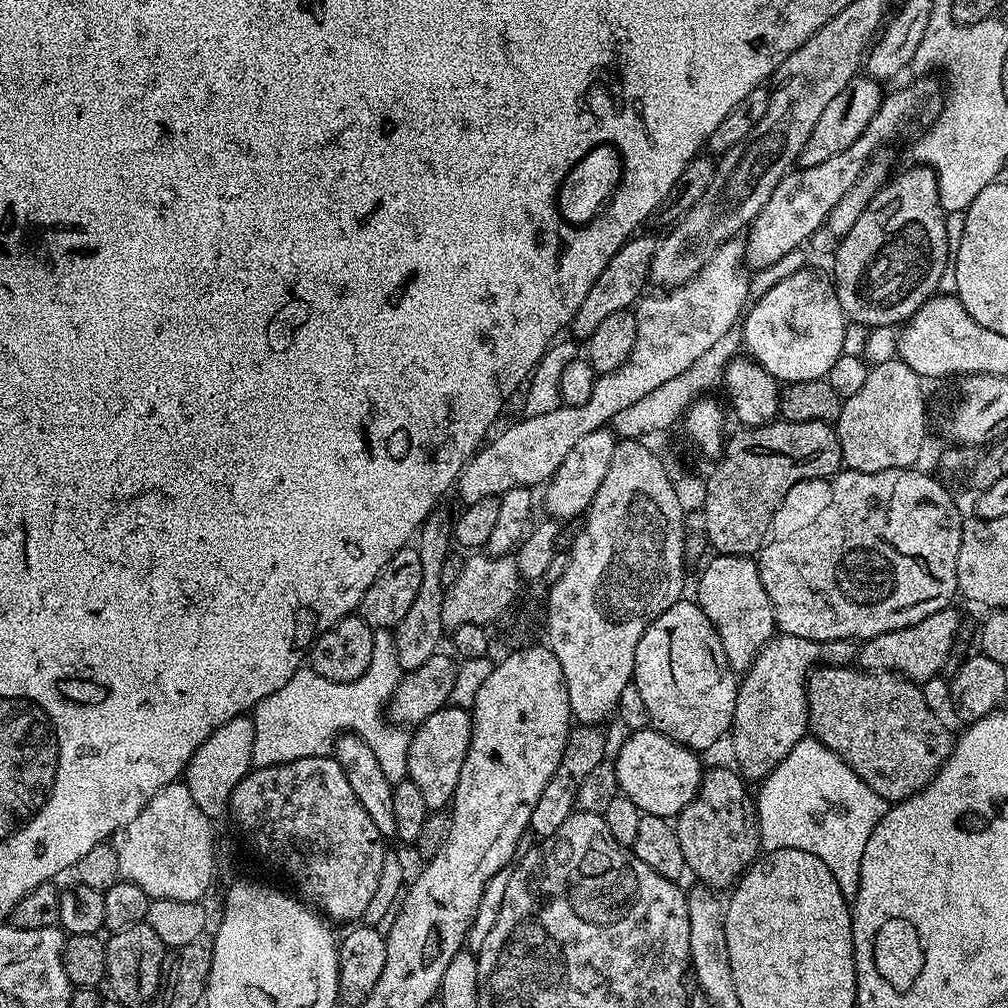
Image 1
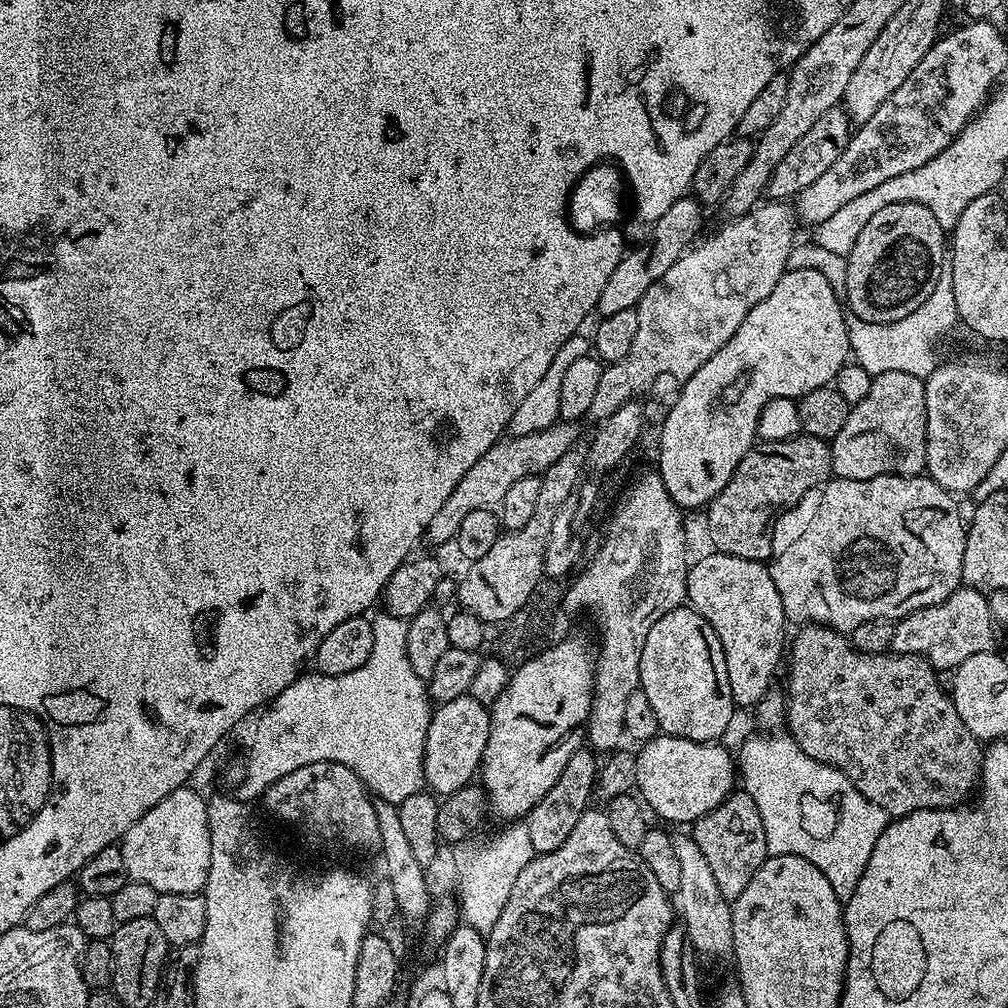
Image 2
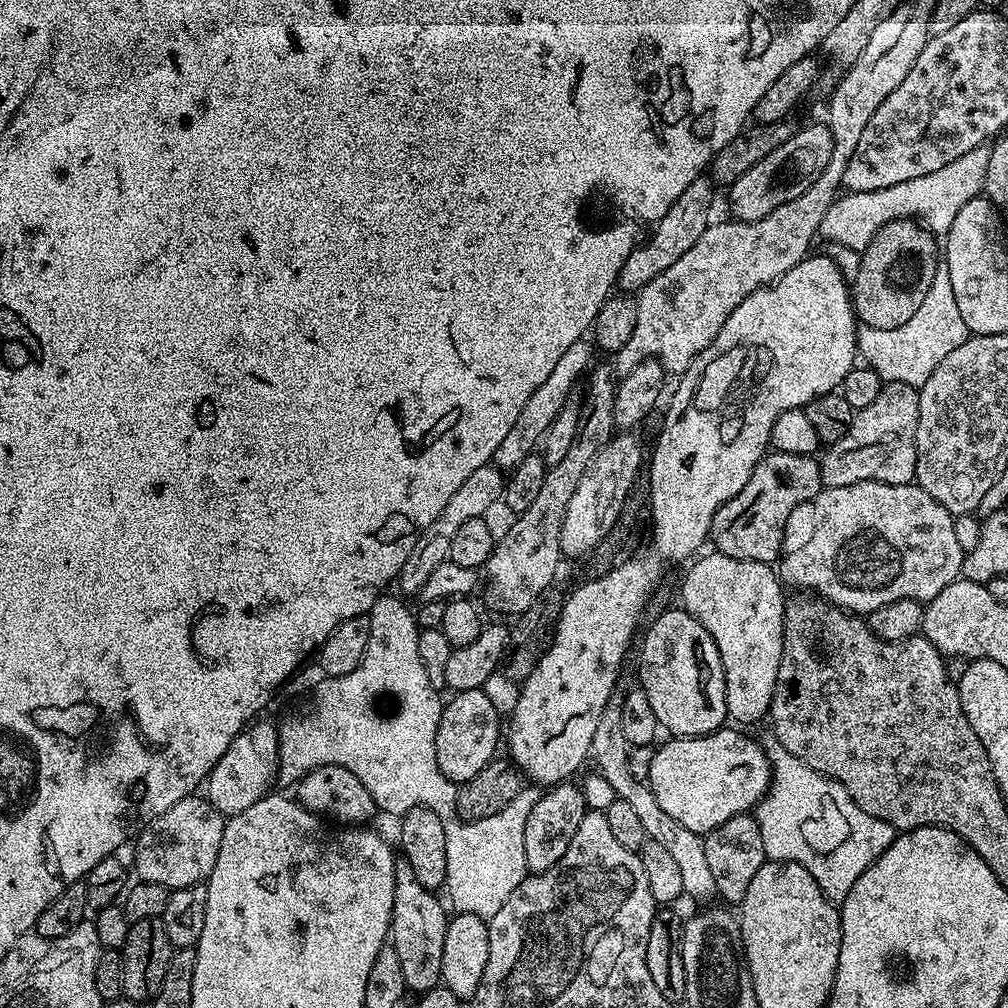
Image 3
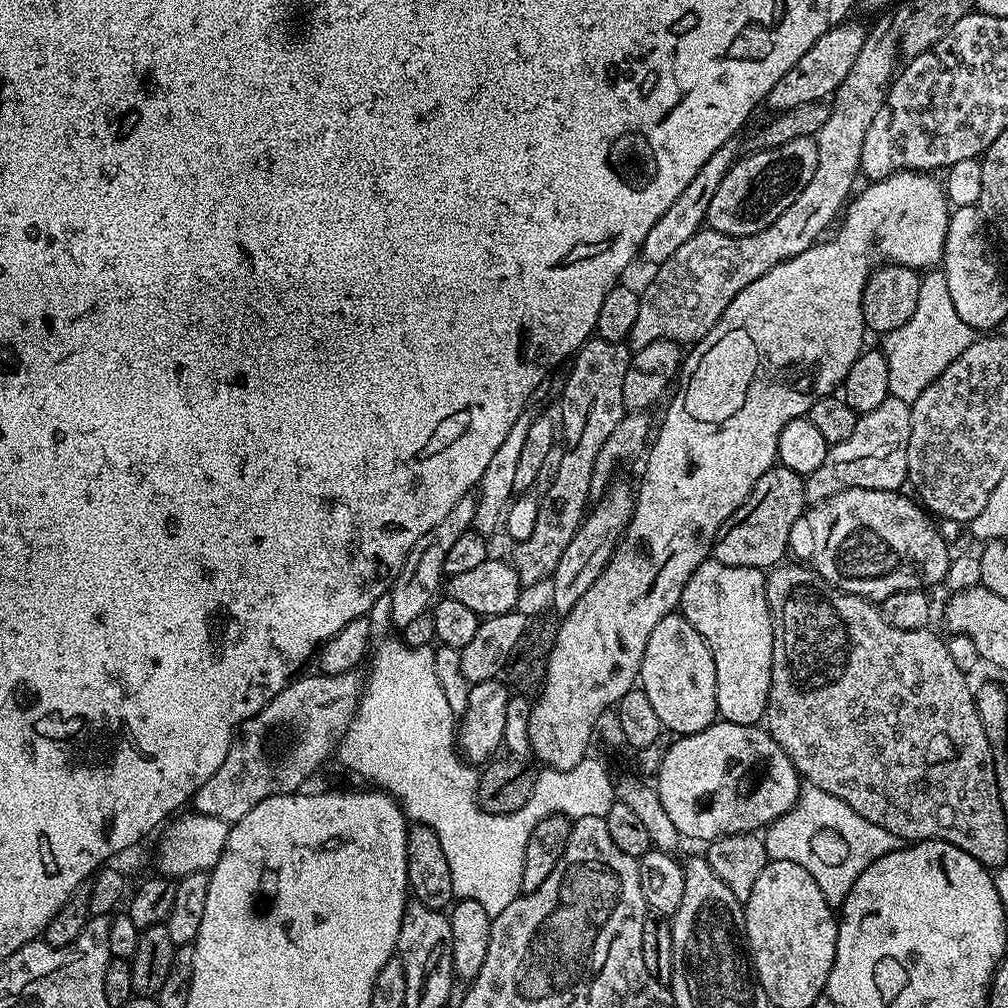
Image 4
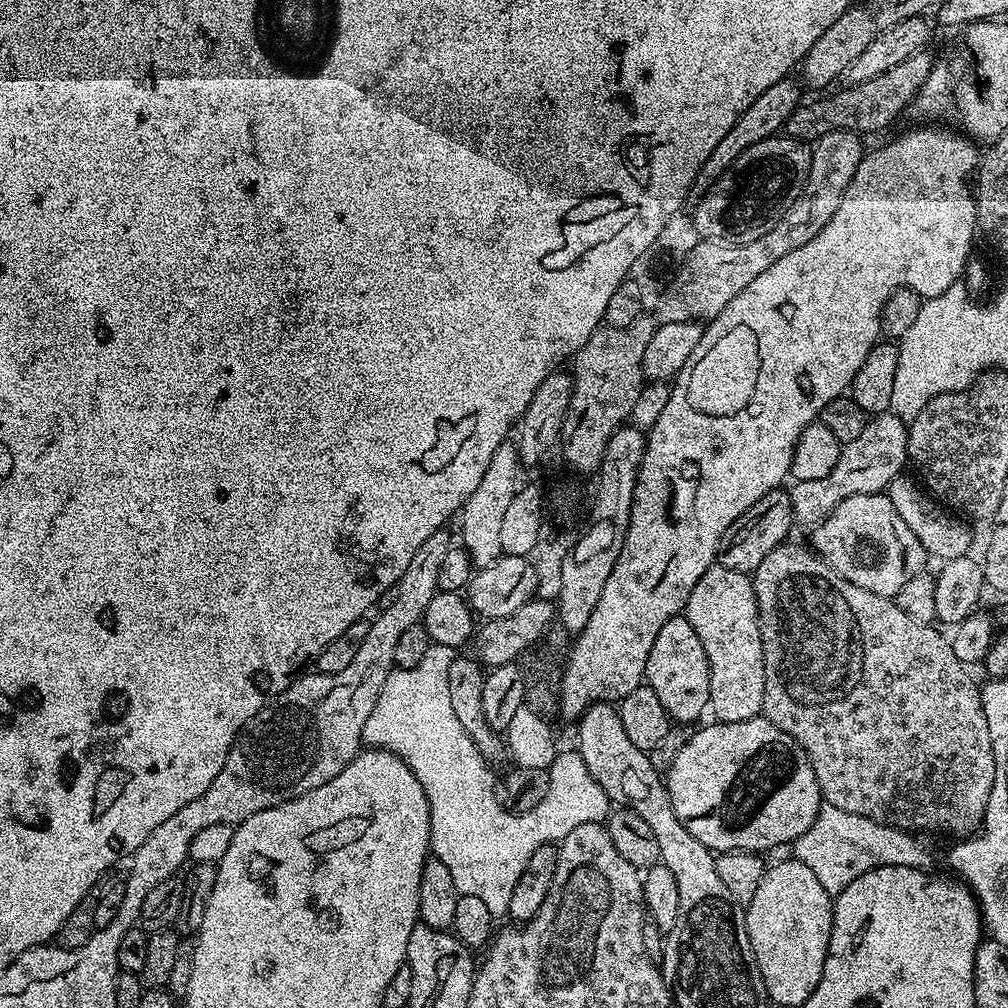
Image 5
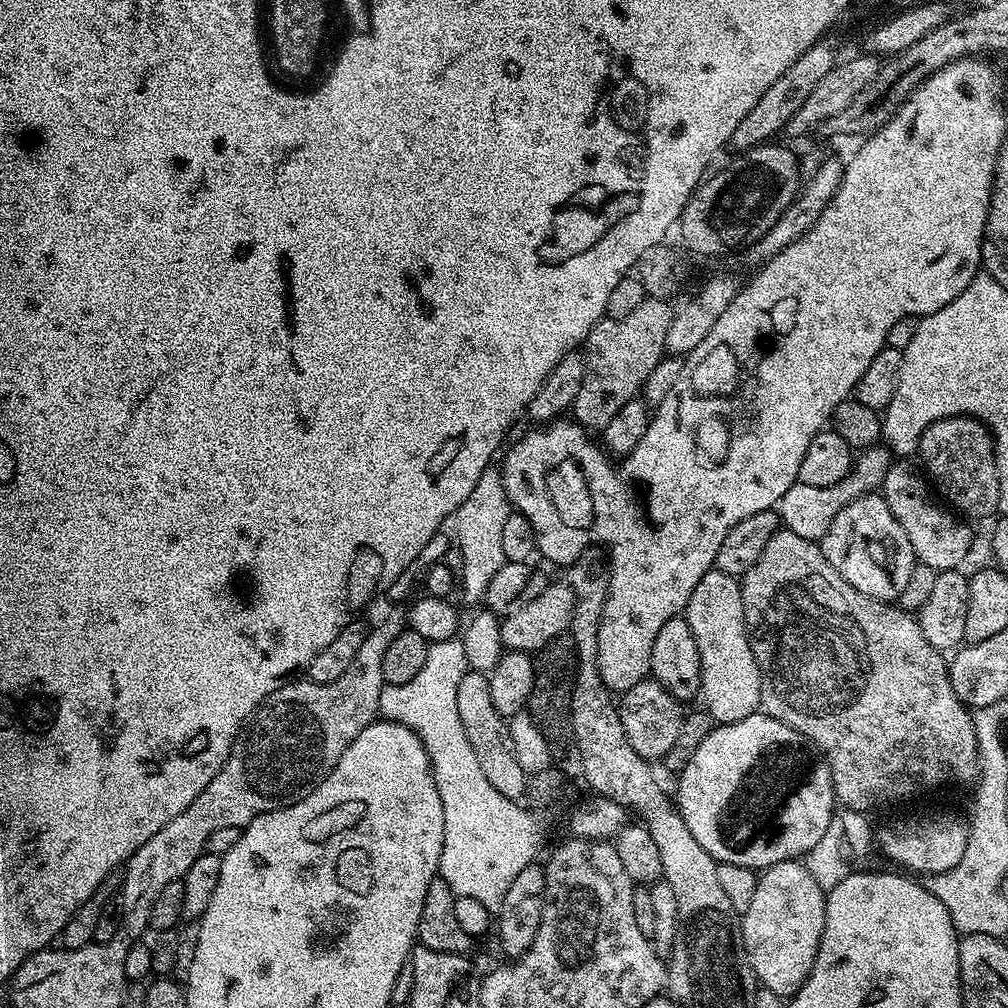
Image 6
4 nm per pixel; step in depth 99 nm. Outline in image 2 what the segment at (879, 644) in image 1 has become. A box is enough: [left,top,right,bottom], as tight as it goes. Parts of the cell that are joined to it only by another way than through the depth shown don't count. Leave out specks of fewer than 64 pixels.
[891,586,998,669]

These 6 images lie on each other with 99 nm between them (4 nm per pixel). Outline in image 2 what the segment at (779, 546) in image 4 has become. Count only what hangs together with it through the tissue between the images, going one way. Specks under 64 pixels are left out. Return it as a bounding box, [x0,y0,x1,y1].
[706,434,832,562]

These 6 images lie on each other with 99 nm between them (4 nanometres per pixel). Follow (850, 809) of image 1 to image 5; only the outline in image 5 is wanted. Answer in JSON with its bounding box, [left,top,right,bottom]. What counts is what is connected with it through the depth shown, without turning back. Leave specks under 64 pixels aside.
[791,807,924,898]

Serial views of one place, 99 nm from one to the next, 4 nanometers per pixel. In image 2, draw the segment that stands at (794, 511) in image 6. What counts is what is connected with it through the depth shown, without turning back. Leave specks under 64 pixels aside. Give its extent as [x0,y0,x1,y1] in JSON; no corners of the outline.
[830,370,926,480]

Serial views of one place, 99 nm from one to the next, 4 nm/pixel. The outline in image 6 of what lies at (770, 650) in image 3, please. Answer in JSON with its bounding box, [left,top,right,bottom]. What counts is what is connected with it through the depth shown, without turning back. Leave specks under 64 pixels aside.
[686,570,760,724]

